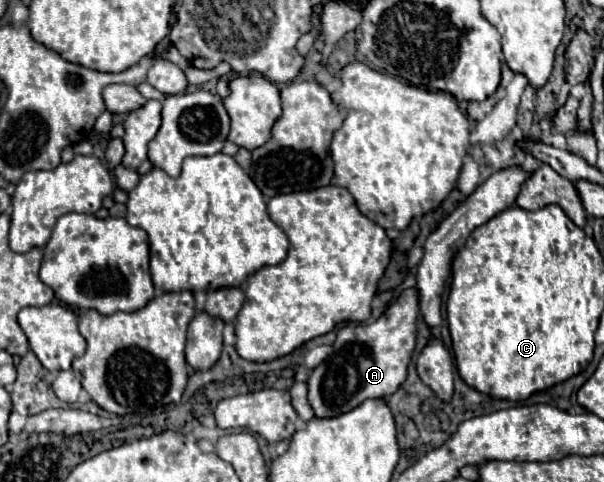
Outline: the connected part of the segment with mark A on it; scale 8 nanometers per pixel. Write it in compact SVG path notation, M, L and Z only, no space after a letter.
M407 288L381 318L371 324L343 326L337 332L333 354L309 376L309 404L319 418L333 418L357 408L367 398L387 398L407 378L407 366L417 342L419 294Z

